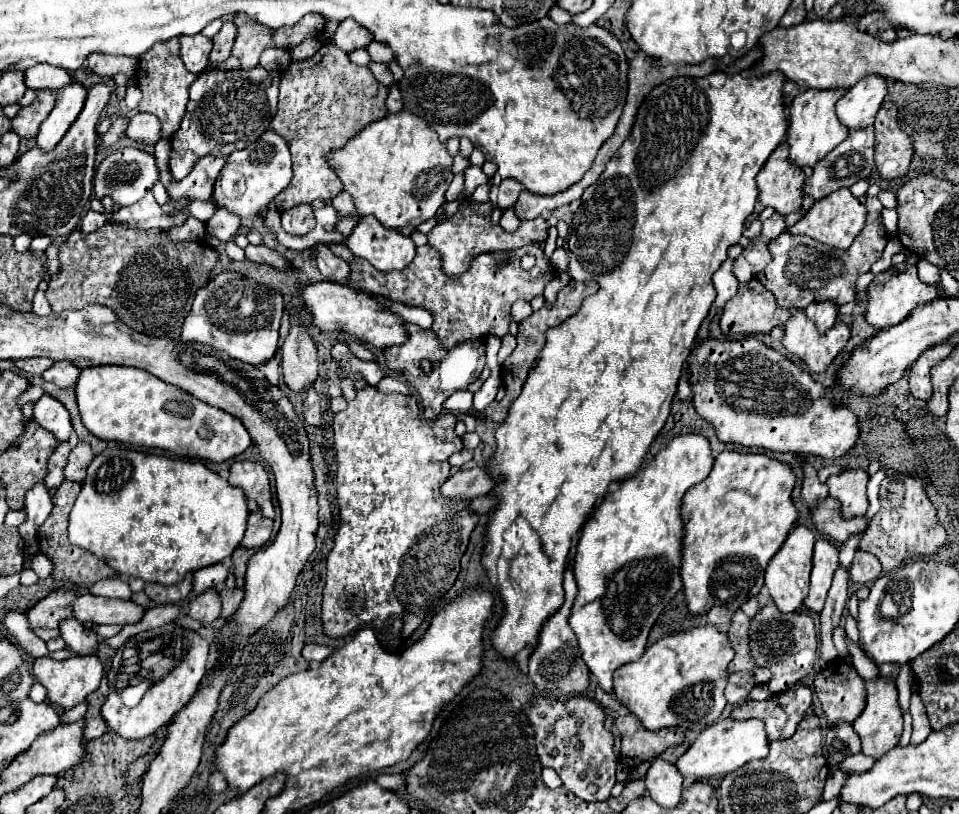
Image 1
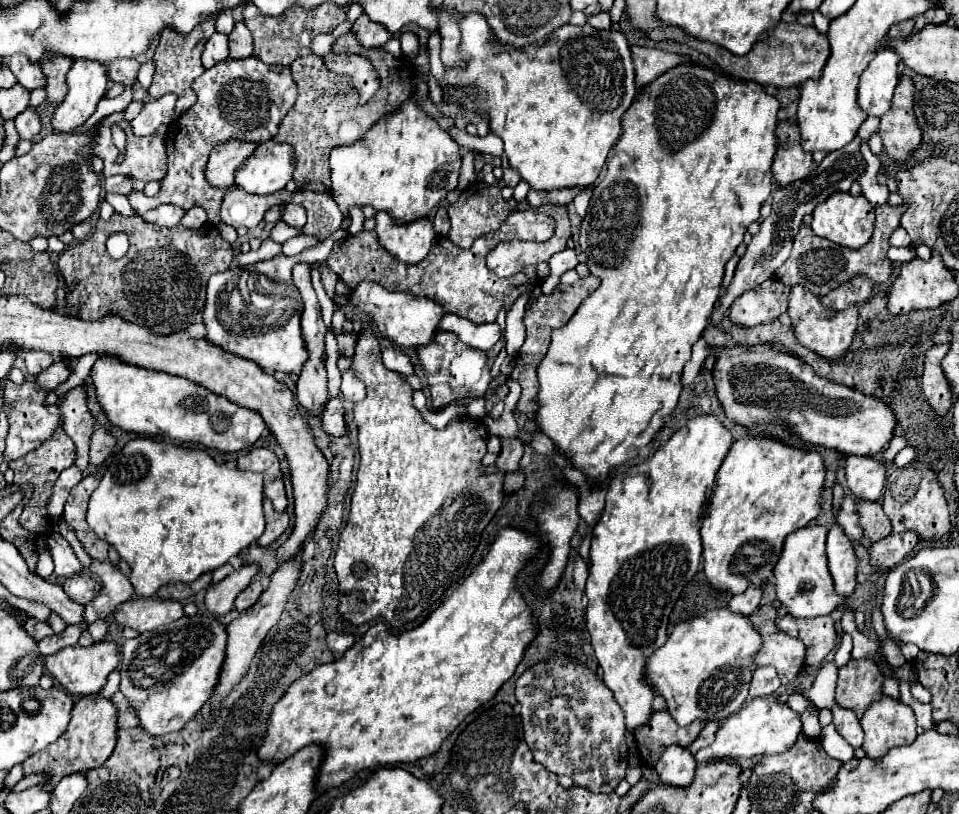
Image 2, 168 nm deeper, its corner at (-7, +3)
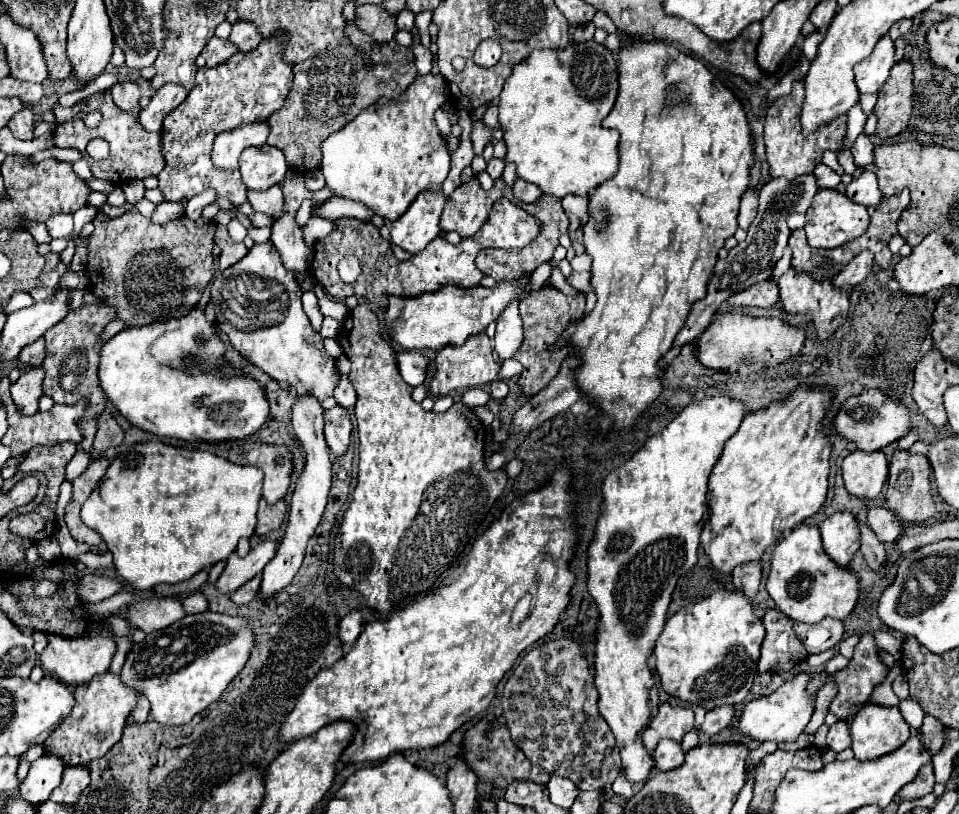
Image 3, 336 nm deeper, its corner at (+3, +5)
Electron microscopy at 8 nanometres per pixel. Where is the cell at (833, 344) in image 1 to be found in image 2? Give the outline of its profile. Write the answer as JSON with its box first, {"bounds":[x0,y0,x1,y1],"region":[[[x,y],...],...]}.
{"bounds":[789,286,857,360],"region":[[[793,286],[791,294],[789,294],[789,316],[793,322],[793,330],[795,330],[795,338],[809,350],[813,350],[815,354],[829,358],[829,360],[837,360],[841,358],[847,348],[853,342],[855,330],[857,330],[857,308],[847,308],[843,312],[829,312],[821,306],[819,298],[815,298],[813,294],[807,294],[807,290],[803,290],[803,286]]]}

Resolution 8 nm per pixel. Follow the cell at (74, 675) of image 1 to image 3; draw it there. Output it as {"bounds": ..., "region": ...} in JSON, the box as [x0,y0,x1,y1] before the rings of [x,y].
{"bounds":[41,636,115,686],"region":[[[47,636],[49,644],[41,654],[41,666],[47,674],[61,678],[67,686],[87,684],[95,674],[103,674],[109,670],[111,658],[115,654],[115,640],[109,636],[81,636],[81,638],[61,638],[61,636]]]}

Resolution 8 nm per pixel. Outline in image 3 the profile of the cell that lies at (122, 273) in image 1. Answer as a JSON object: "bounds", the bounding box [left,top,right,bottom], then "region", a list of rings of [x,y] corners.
{"bounds":[87,210,215,326],"region":[[[131,210],[121,218],[107,218],[105,214],[97,214],[93,220],[95,230],[89,236],[89,262],[87,262],[87,276],[89,288],[95,294],[107,298],[105,304],[117,308],[117,318],[125,320],[127,326],[145,326],[161,320],[181,318],[191,308],[197,306],[203,290],[209,286],[215,264],[213,264],[213,238],[215,238],[215,222],[213,220],[191,220],[179,218],[167,224],[153,224],[139,210]]]}

